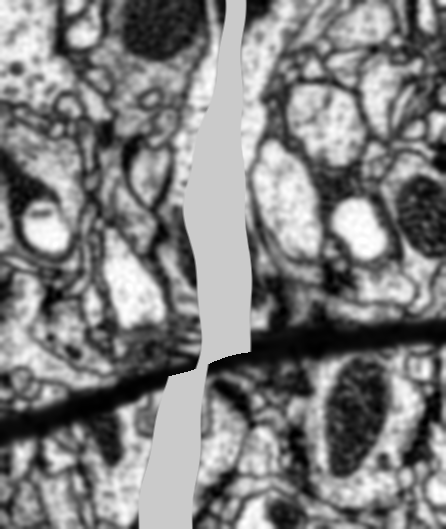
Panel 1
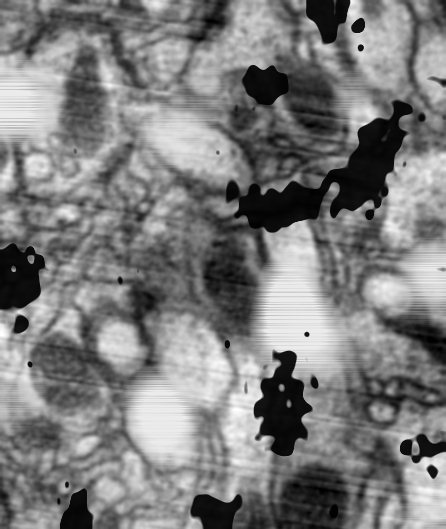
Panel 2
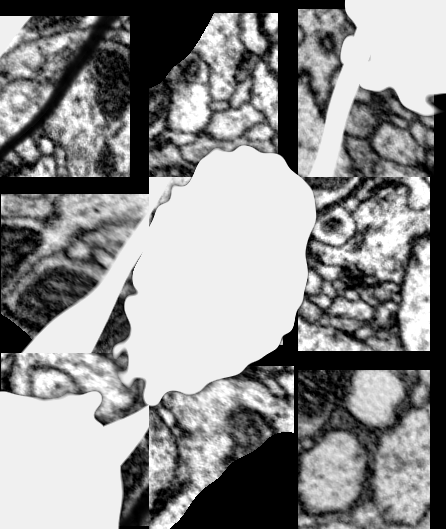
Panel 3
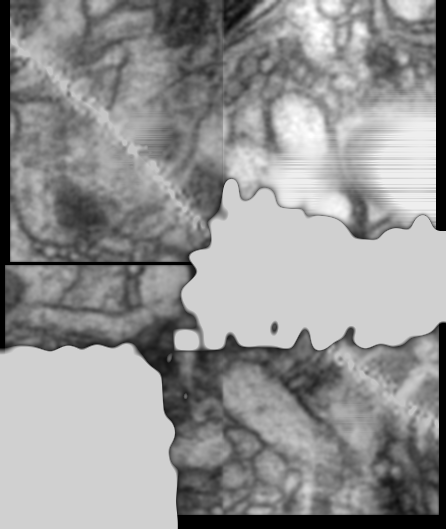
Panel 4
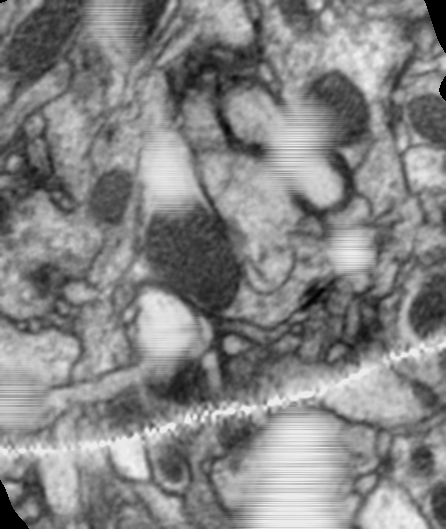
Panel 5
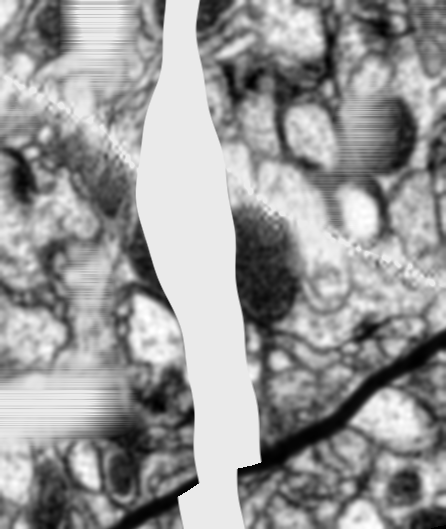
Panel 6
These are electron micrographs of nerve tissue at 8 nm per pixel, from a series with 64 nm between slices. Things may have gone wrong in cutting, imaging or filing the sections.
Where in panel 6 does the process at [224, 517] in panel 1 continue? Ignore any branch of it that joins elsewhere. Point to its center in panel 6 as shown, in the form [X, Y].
[327, 511]

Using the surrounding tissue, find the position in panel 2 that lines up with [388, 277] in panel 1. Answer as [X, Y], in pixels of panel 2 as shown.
[99, 308]

